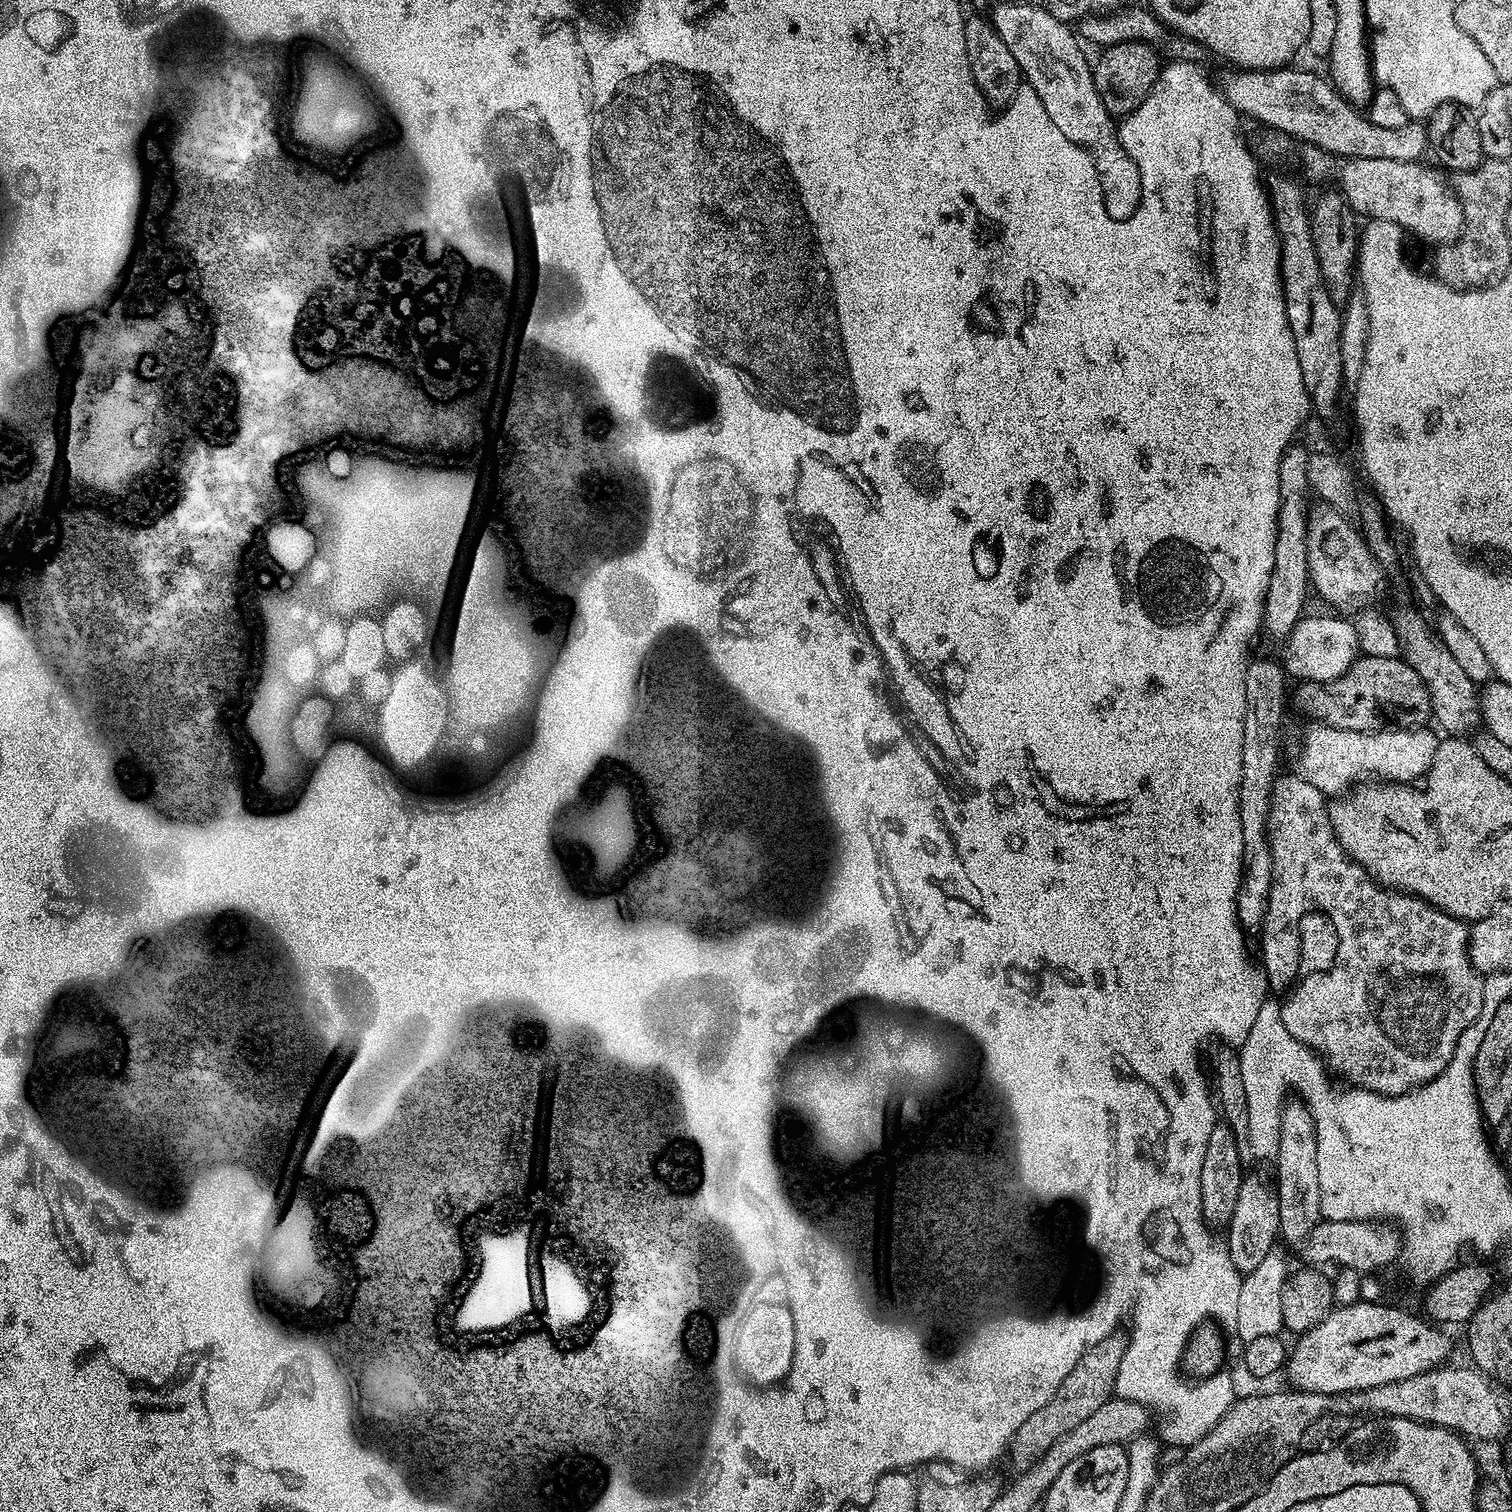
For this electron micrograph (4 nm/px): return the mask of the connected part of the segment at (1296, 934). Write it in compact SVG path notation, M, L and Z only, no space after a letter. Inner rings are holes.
M1277 775L1276 785L1272 788L1272 813L1268 819L1268 844L1272 848L1272 885L1268 895L1268 912L1262 925L1264 937L1260 940L1264 947L1262 971L1267 987L1276 991L1274 996L1280 1003L1281 1018L1286 1029L1298 1042L1326 1058L1327 1067L1337 1077L1340 1075L1344 1079L1341 1081L1371 1092L1380 1092L1383 1096L1403 1096L1430 1083L1434 1077L1442 1074L1442 1070L1446 1070L1458 1038L1476 1021L1482 1010L1485 977L1472 965L1472 959L1468 956L1469 925L1438 910L1418 896L1397 892L1378 883L1340 845L1328 813L1329 797L1318 790L1318 786L1305 780L1303 775L1295 775Z

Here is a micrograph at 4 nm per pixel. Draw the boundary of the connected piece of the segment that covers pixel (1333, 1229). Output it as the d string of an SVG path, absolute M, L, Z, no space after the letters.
M1325 1220L1314 1226L1312 1235L1302 1244L1303 1263L1308 1266L1336 1264L1340 1268L1353 1268L1361 1274L1376 1274L1387 1264L1402 1256L1402 1233L1399 1227L1388 1222L1367 1220Z

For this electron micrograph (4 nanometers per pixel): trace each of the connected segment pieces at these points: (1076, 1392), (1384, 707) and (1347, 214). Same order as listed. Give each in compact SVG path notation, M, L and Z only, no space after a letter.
M1113 1334L1104 1336L1096 1344L1090 1344L1085 1348L1080 1361L1062 1378L1062 1386L1046 1402L1046 1406L1038 1406L1022 1426L1015 1428L1012 1434L1012 1442L1007 1445L1007 1455L1012 1455L1012 1464L1017 1473L1024 1473L1040 1461L1042 1456L1054 1446L1056 1442L1074 1426L1080 1425L1085 1418L1090 1418L1098 1406L1105 1404L1107 1400L1113 1399L1115 1393L1115 1379L1118 1376L1118 1368L1122 1363L1122 1356L1126 1352L1127 1339L1123 1335Z
M1361 655L1342 678L1325 684L1304 682L1295 689L1295 704L1309 716L1309 721L1330 728L1355 732L1383 732L1385 730L1411 730L1427 725L1432 716L1430 694L1426 682L1418 678L1418 670L1402 658Z
M1331 191L1322 193L1316 205L1311 205L1312 241L1318 254L1318 270L1322 270L1322 282L1326 282L1332 301L1342 306L1353 291L1354 277L1358 272L1358 217L1346 202L1343 192Z

